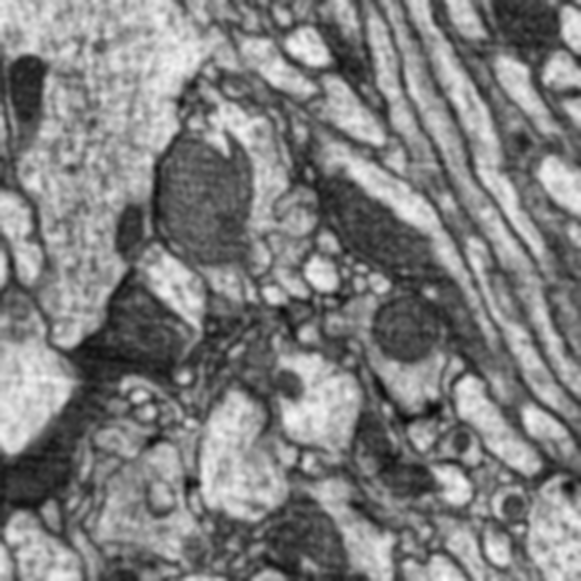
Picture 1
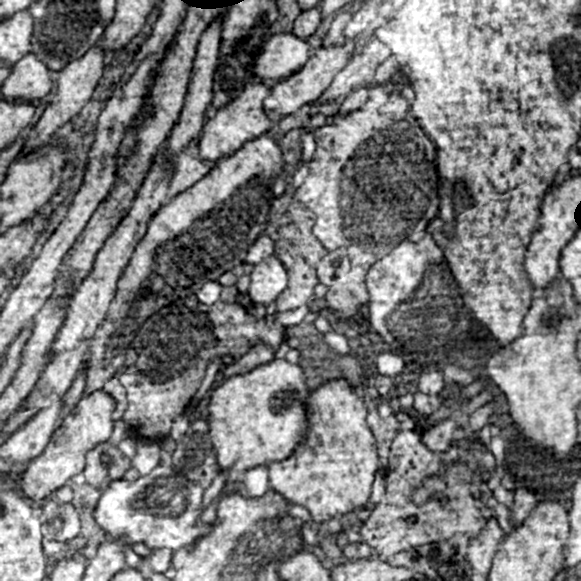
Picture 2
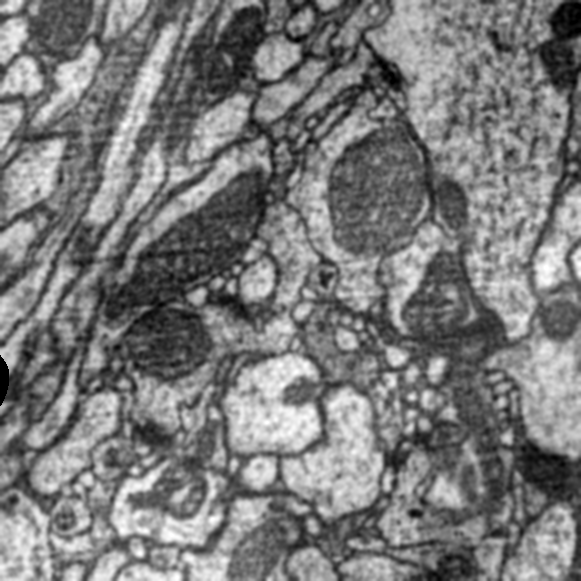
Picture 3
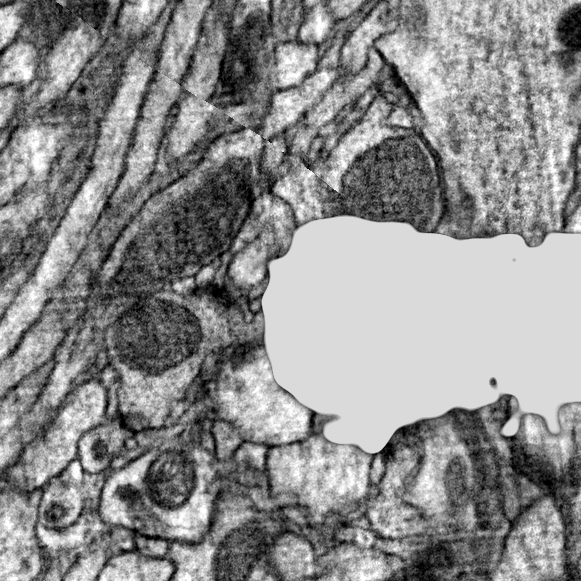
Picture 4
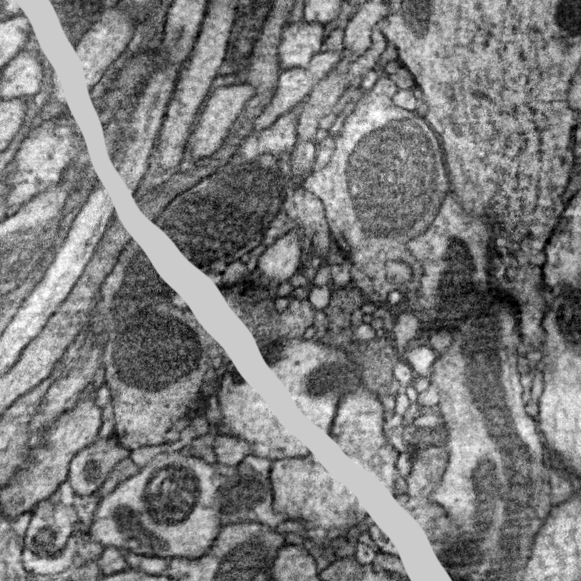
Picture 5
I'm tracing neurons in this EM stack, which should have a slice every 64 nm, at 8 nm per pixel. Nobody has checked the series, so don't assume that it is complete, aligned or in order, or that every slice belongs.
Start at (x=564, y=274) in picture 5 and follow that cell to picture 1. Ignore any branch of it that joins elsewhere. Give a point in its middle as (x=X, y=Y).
(x=15, y=216)

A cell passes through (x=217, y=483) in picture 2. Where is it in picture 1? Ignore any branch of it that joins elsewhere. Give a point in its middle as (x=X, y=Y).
(x=369, y=490)

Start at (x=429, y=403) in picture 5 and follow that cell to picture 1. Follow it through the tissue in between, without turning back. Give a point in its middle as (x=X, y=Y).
(x=148, y=413)

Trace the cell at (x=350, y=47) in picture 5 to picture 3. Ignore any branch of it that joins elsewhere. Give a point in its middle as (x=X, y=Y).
(x=350, y=32)

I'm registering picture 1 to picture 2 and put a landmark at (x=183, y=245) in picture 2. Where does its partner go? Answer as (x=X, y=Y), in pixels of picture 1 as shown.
(x=405, y=234)

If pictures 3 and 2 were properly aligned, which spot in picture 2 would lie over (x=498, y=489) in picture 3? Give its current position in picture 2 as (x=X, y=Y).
(x=488, y=493)

